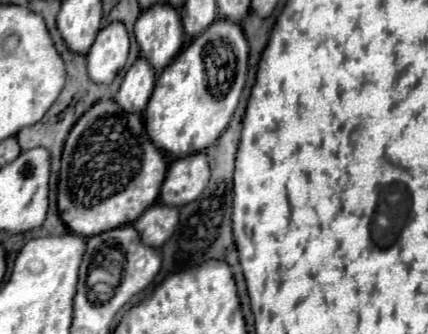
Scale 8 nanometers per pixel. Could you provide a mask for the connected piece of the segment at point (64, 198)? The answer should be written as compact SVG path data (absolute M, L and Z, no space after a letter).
M98 101L66 139L58 183L60 217L82 237L130 225L158 199L164 175L166 159L152 147L142 117L124 113L114 101Z

